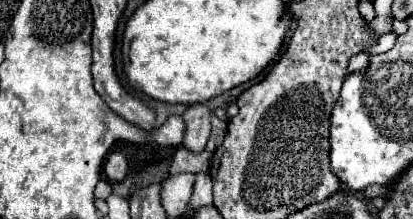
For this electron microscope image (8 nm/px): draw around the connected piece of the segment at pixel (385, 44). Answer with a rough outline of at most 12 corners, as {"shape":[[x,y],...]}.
{"shape":[[385,33],[379,37],[375,47],[367,53],[387,53],[393,49],[395,33]]}

